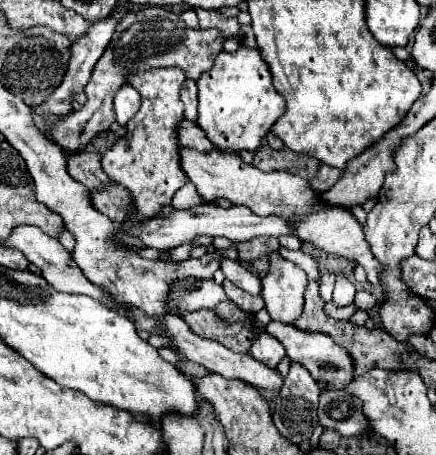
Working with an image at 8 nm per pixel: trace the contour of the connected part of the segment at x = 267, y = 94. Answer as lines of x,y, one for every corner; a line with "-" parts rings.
240,45
236,51
222,51
212,71
206,71
198,79
198,125
204,129
206,137
226,151
256,151
262,139
270,133
276,119
286,111
284,95
280,95
272,85
272,73
268,63
262,59
258,47

